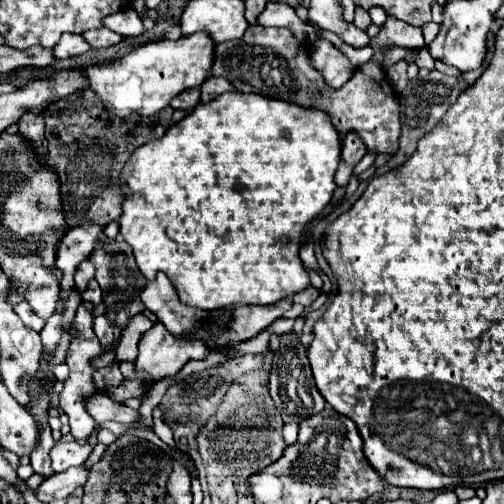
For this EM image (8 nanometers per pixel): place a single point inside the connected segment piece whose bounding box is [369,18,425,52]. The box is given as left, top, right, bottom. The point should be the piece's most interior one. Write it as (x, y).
(395, 32)

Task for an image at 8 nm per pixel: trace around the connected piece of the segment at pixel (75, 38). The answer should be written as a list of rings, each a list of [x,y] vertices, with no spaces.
[[[65,34],[61,36],[61,40],[57,42],[57,46],[53,46],[53,56],[57,60],[65,60],[77,54],[83,54],[89,50],[89,44],[79,36],[79,34]]]

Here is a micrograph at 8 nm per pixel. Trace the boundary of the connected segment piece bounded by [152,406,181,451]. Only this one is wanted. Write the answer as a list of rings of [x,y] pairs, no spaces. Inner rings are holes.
[[[159,406],[155,407],[152,412],[153,417],[153,431],[154,433],[173,450],[181,451],[173,438],[173,431],[170,426],[167,426],[162,419],[162,412]]]

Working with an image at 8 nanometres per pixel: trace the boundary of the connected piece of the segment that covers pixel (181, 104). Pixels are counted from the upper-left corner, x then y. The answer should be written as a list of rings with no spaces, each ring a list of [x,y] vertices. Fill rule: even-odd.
[[[189,88],[189,90],[185,90],[185,92],[181,92],[181,96],[177,96],[177,98],[173,98],[171,100],[171,108],[173,110],[191,110],[191,108],[195,108],[199,104],[199,88]]]

